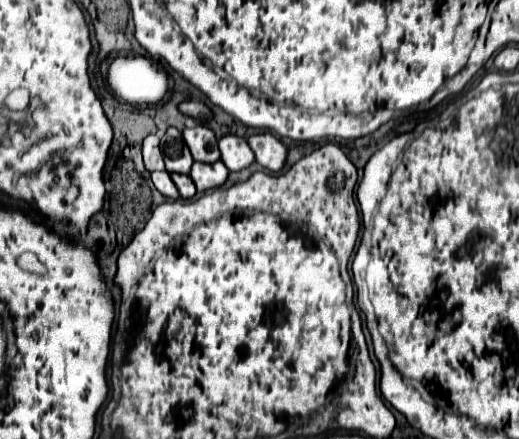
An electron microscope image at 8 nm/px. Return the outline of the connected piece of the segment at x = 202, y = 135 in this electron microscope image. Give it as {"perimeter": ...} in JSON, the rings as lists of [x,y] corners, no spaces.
{"perimeter":[[[196,124],[194,128],[184,128],[182,136],[196,162],[216,162],[220,158],[218,140],[208,126]]]}

